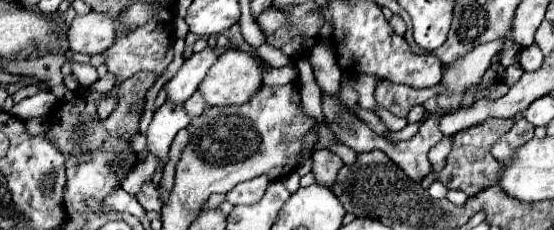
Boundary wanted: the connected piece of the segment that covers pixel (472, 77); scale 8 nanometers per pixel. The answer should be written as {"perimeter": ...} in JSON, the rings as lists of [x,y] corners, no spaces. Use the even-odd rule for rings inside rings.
{"perimeter":[[[490,42],[490,44],[480,44],[478,48],[474,48],[474,52],[466,54],[462,60],[458,60],[458,64],[450,64],[444,66],[444,78],[442,84],[446,86],[446,92],[442,92],[438,96],[438,106],[442,110],[446,108],[460,108],[460,100],[462,100],[462,92],[472,86],[478,84],[482,74],[488,70],[492,56],[502,48],[502,42]]]}

